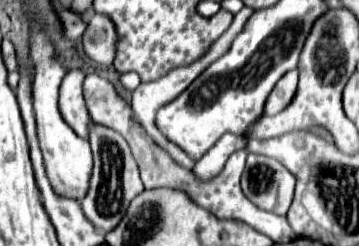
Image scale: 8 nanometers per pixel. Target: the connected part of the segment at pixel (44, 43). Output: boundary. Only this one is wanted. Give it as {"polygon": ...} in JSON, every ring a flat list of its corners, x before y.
{"polygon":[[33,27,33,37,31,37,31,57,35,63,35,79,33,79,33,107,35,107,35,119,37,119,37,137,39,137,39,147,43,153,43,165,47,179,59,197,67,199,77,199,81,201,87,195,89,189,89,179,91,179,91,169,93,169,93,159,91,159,91,147,85,139,75,135,71,127,63,121,57,109,57,97,59,97,59,85,65,77,65,69,55,61,55,51,49,39]]}

